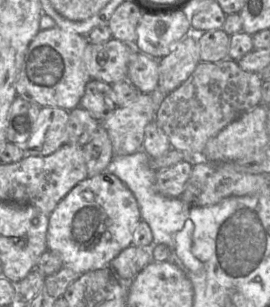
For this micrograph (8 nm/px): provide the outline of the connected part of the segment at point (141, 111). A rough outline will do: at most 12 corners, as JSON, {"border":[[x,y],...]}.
{"border":[[140,93],[104,120],[114,155],[142,150],[159,94]]}

